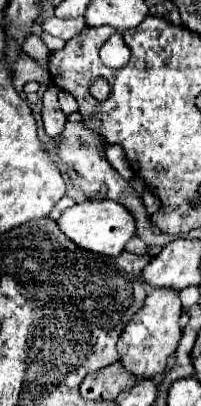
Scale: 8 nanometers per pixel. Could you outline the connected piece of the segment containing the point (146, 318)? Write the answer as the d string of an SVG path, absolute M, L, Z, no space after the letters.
M164 288L148 290L144 306L140 308L140 312L134 314L132 322L128 322L118 340L120 362L126 366L126 370L138 374L138 378L154 378L162 374L166 368L166 358L174 354L182 338L180 316L182 316L182 304L176 290L164 290Z

